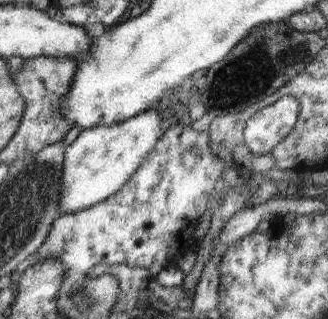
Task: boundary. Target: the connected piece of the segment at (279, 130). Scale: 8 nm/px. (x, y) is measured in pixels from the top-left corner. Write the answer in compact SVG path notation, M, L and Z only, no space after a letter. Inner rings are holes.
M285 96L251 116L242 132L249 151L256 157L267 155L293 131L299 109L296 98Z

